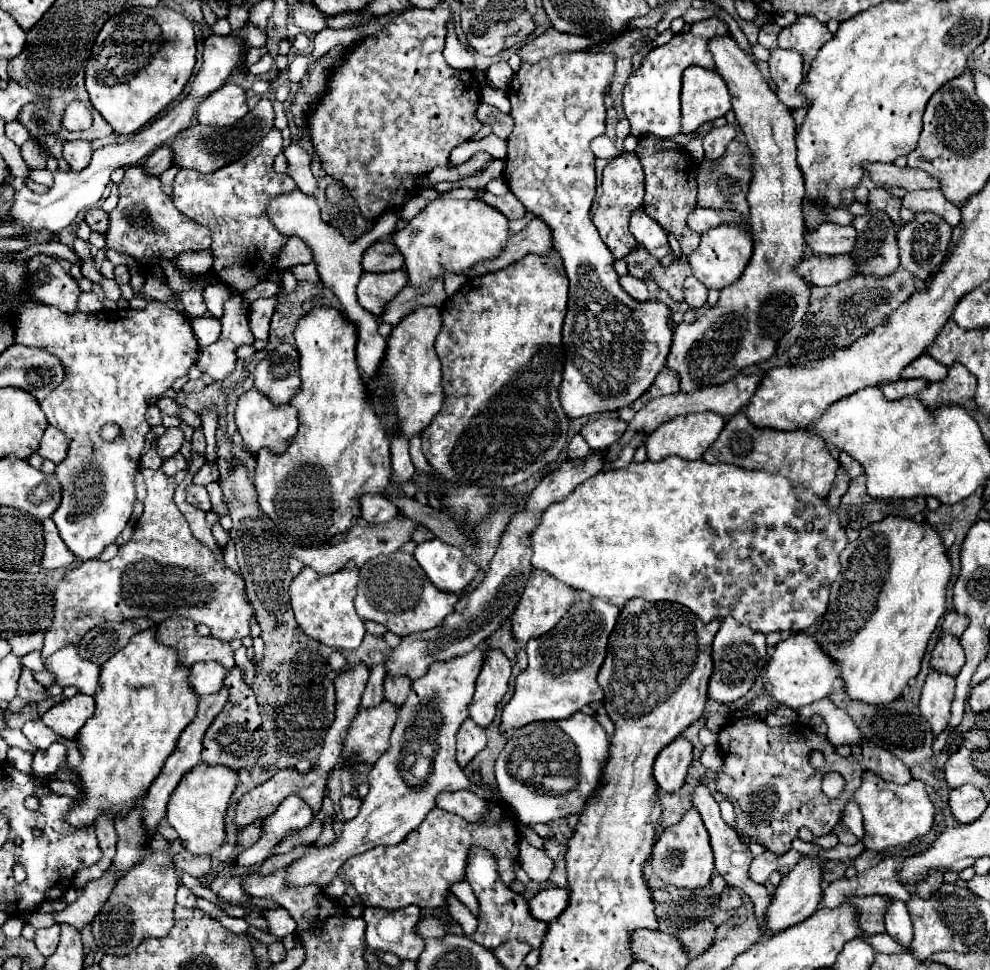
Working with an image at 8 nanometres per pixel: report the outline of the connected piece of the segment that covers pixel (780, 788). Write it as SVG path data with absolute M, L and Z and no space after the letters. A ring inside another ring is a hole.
M760 718L734 720L720 732L720 748L724 752L724 764L716 772L716 786L734 804L736 830L746 842L756 842L778 856L792 848L792 840L804 826L808 826L814 838L832 832L862 778L862 768L854 756L842 758L830 748L826 738L820 738L804 724L770 728ZM814 750L826 756L826 764L820 770L810 766L810 754ZM826 772L838 772L846 780L846 788L836 800L830 800L820 788ZM804 810L808 810L808 822L804 820Z

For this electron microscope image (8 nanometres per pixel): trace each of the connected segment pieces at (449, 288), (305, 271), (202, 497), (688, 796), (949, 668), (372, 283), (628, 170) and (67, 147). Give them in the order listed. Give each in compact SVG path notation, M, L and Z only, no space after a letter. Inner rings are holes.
M446 274L444 276L444 292L446 292L446 296L452 296L464 282L466 282L466 278L462 274Z
M310 262L310 264L296 264L288 272L292 272L298 280L316 280L316 278L320 278L314 262Z
M191 484L186 488L186 502L192 504L192 506L196 506L196 508L200 508L200 510L204 510L204 512L208 512L212 508L208 491L203 486Z
M686 776L686 782L678 792L660 796L660 806L662 806L660 826L662 828L676 824L684 816L684 810L688 810L688 806L692 806L692 790L696 788L696 782L698 782L696 778Z
M942 634L932 650L930 666L956 676L964 666L964 650L960 646L960 638L954 634Z
M404 270L382 272L382 274L362 272L360 284L358 284L358 304L378 318L388 306L388 302L404 286L408 286L408 276Z
M624 152L622 156L614 158L603 170L602 176L602 196L598 200L598 210L594 212L594 226L598 228L604 244L610 248L616 260L628 256L638 242L628 230L628 218L636 208L642 208L642 198L644 198L644 170L636 154Z
M88 140L64 142L62 158L72 166L72 172L80 172L84 166L88 166L90 156L92 156L92 142Z

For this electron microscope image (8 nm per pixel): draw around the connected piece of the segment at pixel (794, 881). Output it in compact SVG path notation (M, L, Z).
M804 856L802 862L798 866L794 866L792 872L782 878L782 884L772 894L772 902L766 910L766 930L770 934L778 934L794 924L800 924L818 910L820 900L822 900L822 868L820 868L820 864L822 864L822 860Z

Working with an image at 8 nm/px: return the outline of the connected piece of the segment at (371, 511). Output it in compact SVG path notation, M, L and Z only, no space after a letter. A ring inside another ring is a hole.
M364 494L364 498L360 498L360 504L362 504L362 518L366 522L384 524L398 516L398 506L384 494Z

